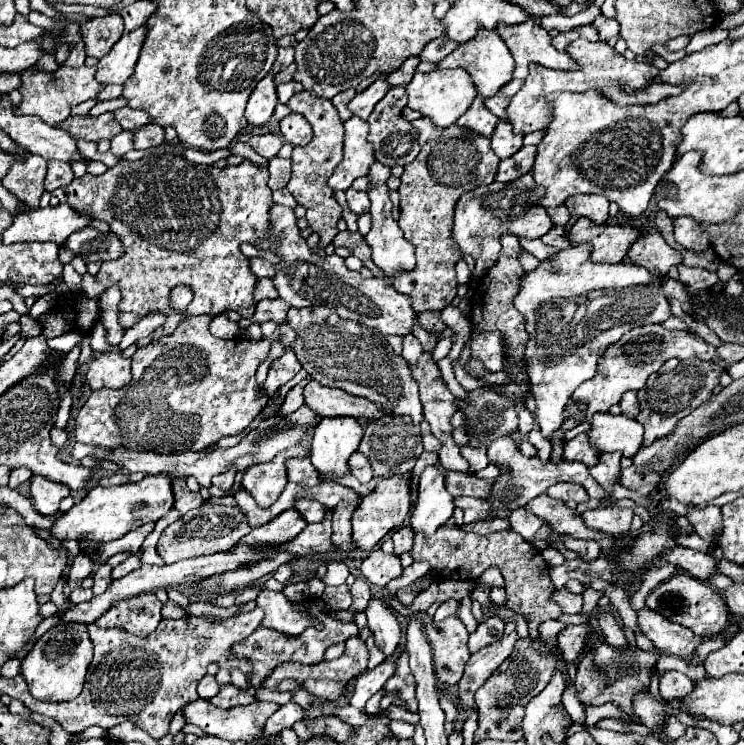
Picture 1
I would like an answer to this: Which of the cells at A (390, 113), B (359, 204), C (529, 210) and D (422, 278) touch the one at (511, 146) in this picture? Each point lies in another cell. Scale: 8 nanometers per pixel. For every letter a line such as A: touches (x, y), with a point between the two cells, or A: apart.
A: apart
B: apart
C: apart
D: touches (493, 149)

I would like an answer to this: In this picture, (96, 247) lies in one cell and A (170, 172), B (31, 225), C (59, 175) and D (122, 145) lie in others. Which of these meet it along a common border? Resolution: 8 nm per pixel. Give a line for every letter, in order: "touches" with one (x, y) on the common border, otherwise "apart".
A: touches (122, 245)
B: touches (74, 232)
C: apart
D: apart

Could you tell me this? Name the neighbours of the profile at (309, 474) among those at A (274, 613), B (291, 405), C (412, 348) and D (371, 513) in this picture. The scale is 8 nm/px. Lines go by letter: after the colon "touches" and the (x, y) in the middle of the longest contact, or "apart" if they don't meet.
A: apart
B: apart
C: apart
D: apart

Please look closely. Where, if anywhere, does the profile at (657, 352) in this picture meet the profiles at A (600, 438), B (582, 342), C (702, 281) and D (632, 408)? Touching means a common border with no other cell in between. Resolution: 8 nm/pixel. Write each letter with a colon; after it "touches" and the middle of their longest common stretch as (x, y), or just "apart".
A: touches (597, 413)
B: touches (605, 351)
C: apart
D: touches (624, 394)

